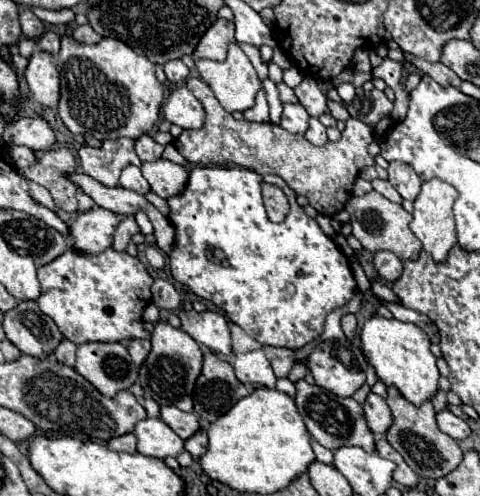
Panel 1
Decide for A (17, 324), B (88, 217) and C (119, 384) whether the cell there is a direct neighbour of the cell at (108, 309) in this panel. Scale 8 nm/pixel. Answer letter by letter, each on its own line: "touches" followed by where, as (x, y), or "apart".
A: touches (51, 318)
B: touches (89, 254)
C: touches (101, 342)

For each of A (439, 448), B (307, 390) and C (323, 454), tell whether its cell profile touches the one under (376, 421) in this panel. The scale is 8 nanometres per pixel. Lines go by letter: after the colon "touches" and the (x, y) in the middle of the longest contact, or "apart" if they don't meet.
A: touches (391, 414)
B: touches (367, 421)
C: apart

